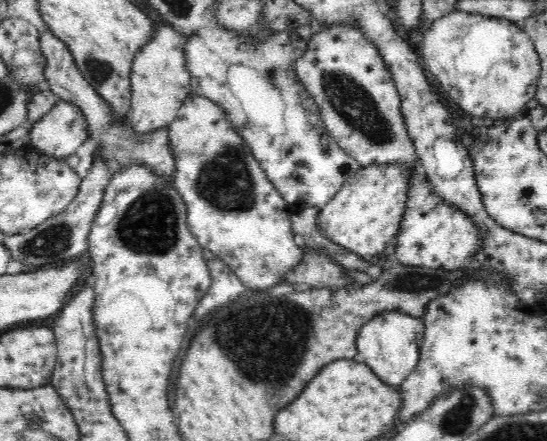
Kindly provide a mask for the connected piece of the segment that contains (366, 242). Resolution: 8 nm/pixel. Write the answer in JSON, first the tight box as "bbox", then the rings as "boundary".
{"bbox":[317,164,412,258],"boundary":[[[400,164],[361,168],[344,183],[338,194],[320,209],[317,227],[322,235],[325,233],[331,241],[362,258],[378,256],[398,235],[402,217],[406,213],[410,179],[412,170],[402,168]]]}

